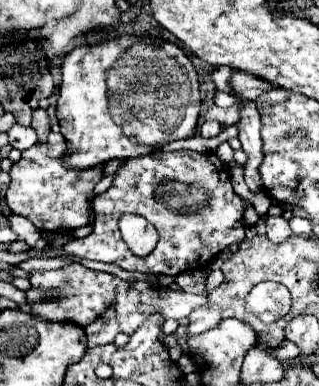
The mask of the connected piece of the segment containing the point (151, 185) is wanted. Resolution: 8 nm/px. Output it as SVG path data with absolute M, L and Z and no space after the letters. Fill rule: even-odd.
M156 151L146 157L128 159L120 165L108 191L94 197L94 231L86 239L68 241L64 247L46 247L48 257L76 255L104 263L118 263L126 271L180 275L184 271L206 269L208 263L228 249L244 241L244 201L234 193L228 165L216 153ZM124 213L146 217L160 235L158 247L144 259L130 253L118 231L118 219Z

